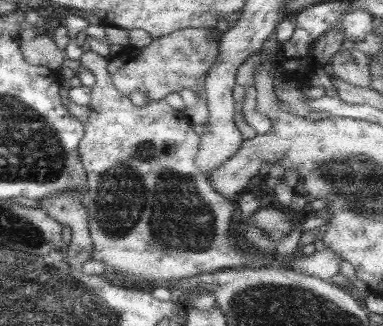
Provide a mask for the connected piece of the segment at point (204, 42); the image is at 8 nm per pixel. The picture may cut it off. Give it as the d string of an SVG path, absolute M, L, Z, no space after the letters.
M198 27L174 30L170 34L152 39L140 49L138 55L125 57L108 57L106 70L112 86L124 96L138 92L150 101L164 98L170 92L191 90L203 92L203 79L218 54L218 38L221 27Z

